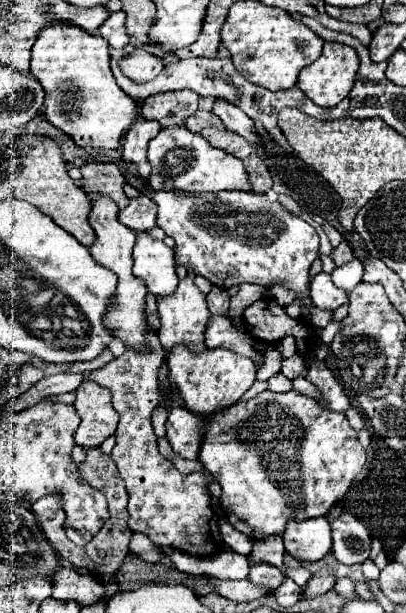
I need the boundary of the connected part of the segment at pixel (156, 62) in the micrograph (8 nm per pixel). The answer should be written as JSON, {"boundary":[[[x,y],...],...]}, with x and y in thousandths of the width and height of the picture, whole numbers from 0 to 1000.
{"boundary":[[[315,80],[296,100],[296,109],[320,129],[330,129],[335,135],[355,135],[384,126],[404,113],[404,103],[399,93],[369,90],[355,80]]]}

